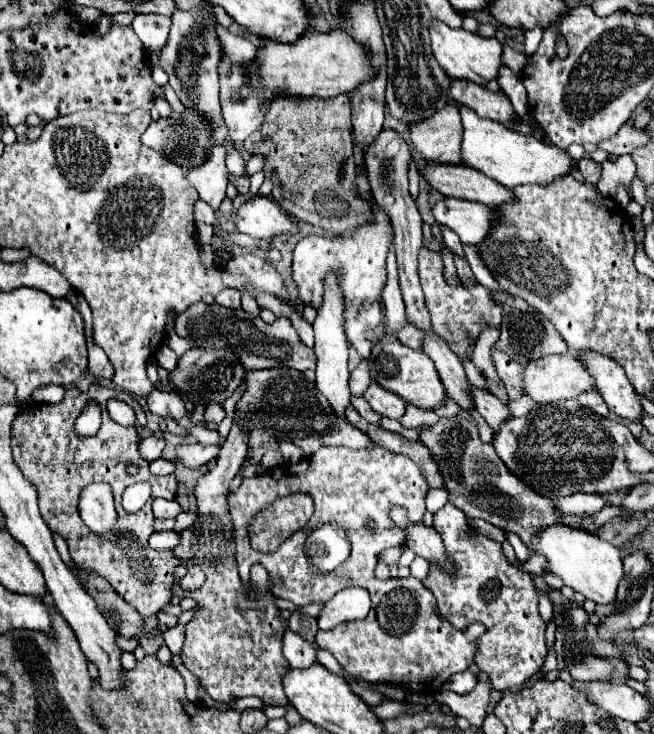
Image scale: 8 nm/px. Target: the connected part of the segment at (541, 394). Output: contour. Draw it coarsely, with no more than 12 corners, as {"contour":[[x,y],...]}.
{"contour":[[576,355],[526,363],[524,395],[536,403],[594,389]]}

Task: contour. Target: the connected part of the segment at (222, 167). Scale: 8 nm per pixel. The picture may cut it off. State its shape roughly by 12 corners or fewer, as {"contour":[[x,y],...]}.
{"contour":[[226,149],[188,171],[198,197],[218,211],[228,187]]}

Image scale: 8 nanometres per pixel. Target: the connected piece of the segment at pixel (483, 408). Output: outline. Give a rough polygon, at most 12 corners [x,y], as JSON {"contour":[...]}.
{"contour":[[474,387],[470,399],[492,429],[510,417],[506,403]]}

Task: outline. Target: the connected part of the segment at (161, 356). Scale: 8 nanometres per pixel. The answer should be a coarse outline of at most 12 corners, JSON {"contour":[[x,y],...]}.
{"contour":[[162,345],[156,353],[158,367],[172,371],[178,355]]}

